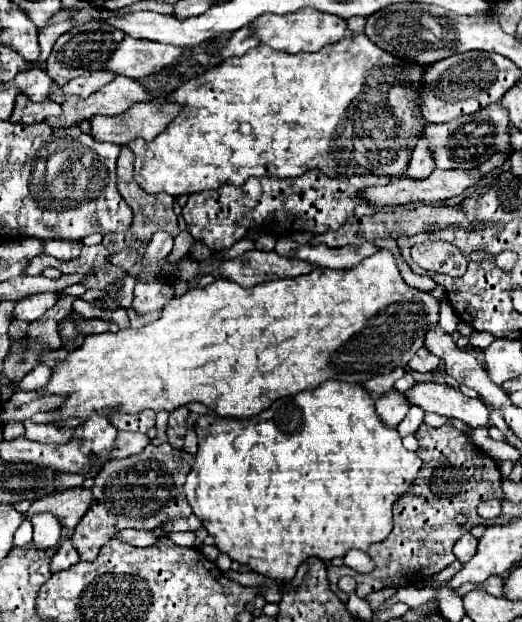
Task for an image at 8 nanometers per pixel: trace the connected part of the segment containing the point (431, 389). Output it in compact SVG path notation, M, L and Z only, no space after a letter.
M417 383L409 391L405 391L405 397L425 411L461 419L469 427L491 427L491 411L487 409L487 405L479 397L471 399L449 385Z

